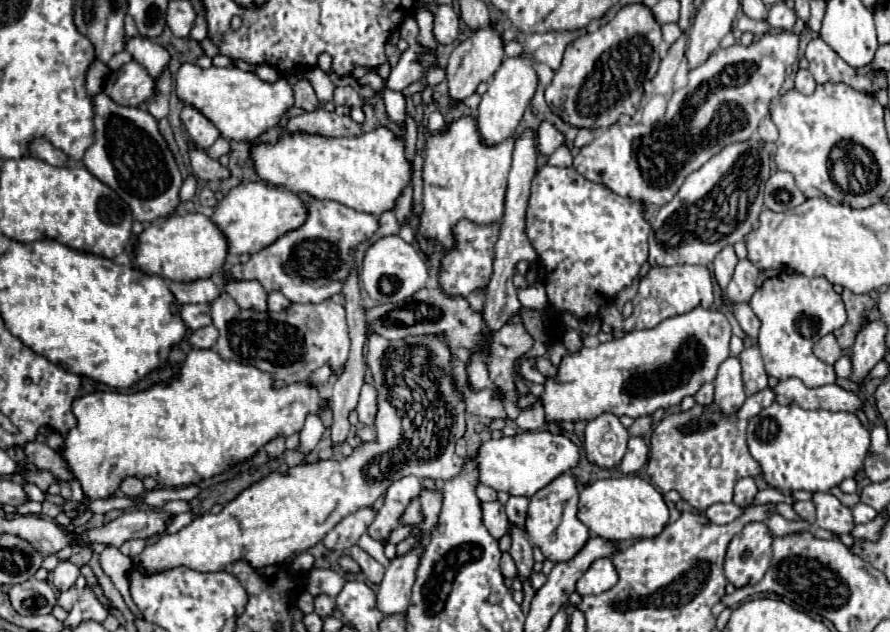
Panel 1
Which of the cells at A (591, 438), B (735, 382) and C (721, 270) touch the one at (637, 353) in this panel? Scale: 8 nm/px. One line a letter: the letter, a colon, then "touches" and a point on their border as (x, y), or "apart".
A: touches (604, 413)
B: touches (719, 367)
C: apart

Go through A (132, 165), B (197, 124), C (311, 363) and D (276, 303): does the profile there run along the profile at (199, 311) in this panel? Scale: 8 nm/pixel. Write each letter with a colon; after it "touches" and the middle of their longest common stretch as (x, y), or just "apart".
A: apart
B: apart
C: touches (210, 315)
D: apart

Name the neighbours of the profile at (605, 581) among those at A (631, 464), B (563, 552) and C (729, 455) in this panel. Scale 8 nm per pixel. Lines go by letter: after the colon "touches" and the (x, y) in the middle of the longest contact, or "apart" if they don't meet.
A: apart
B: apart
C: apart

